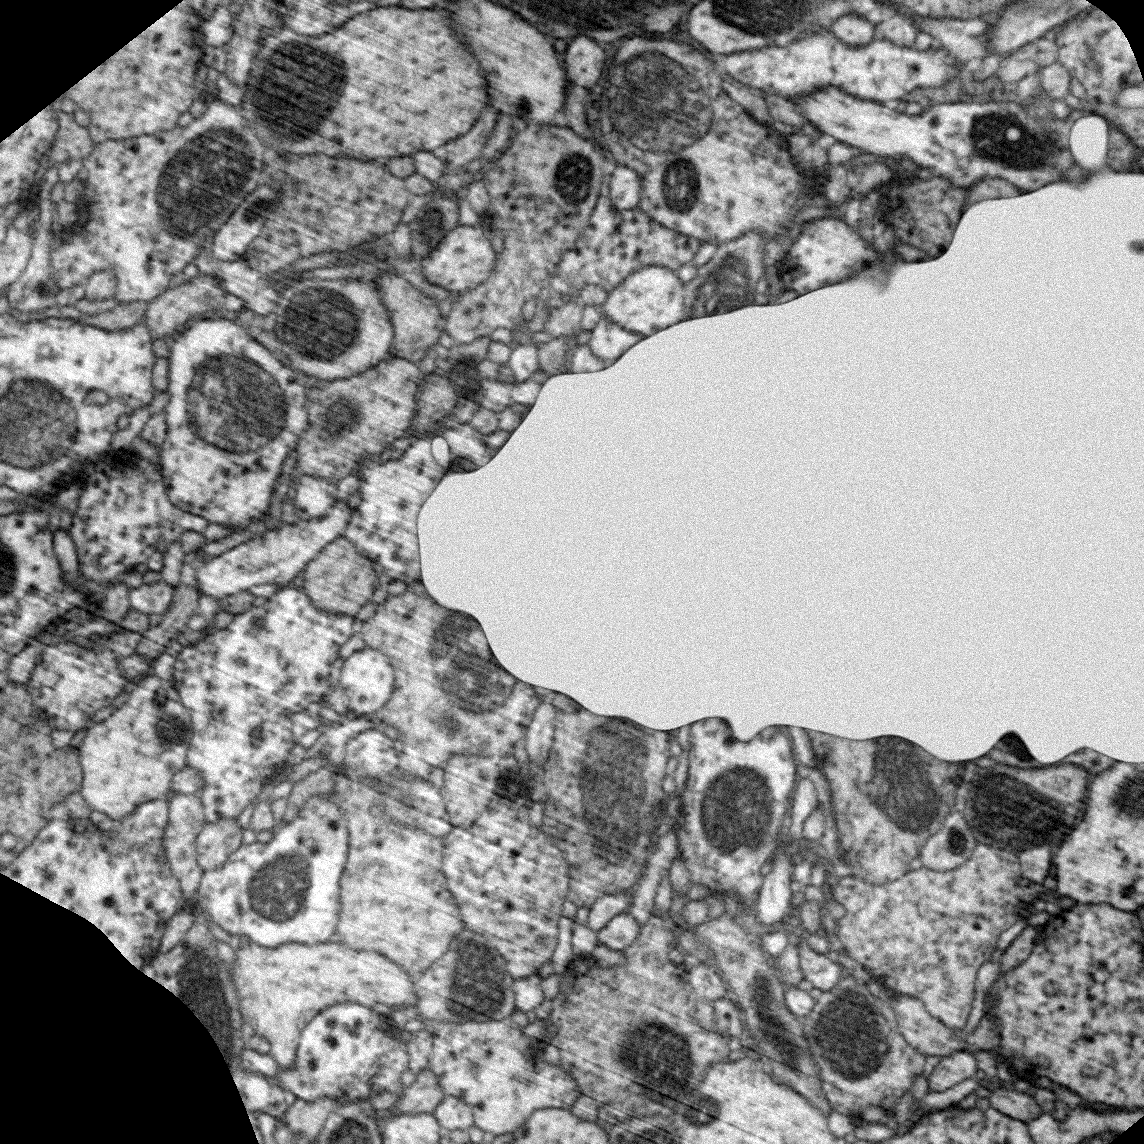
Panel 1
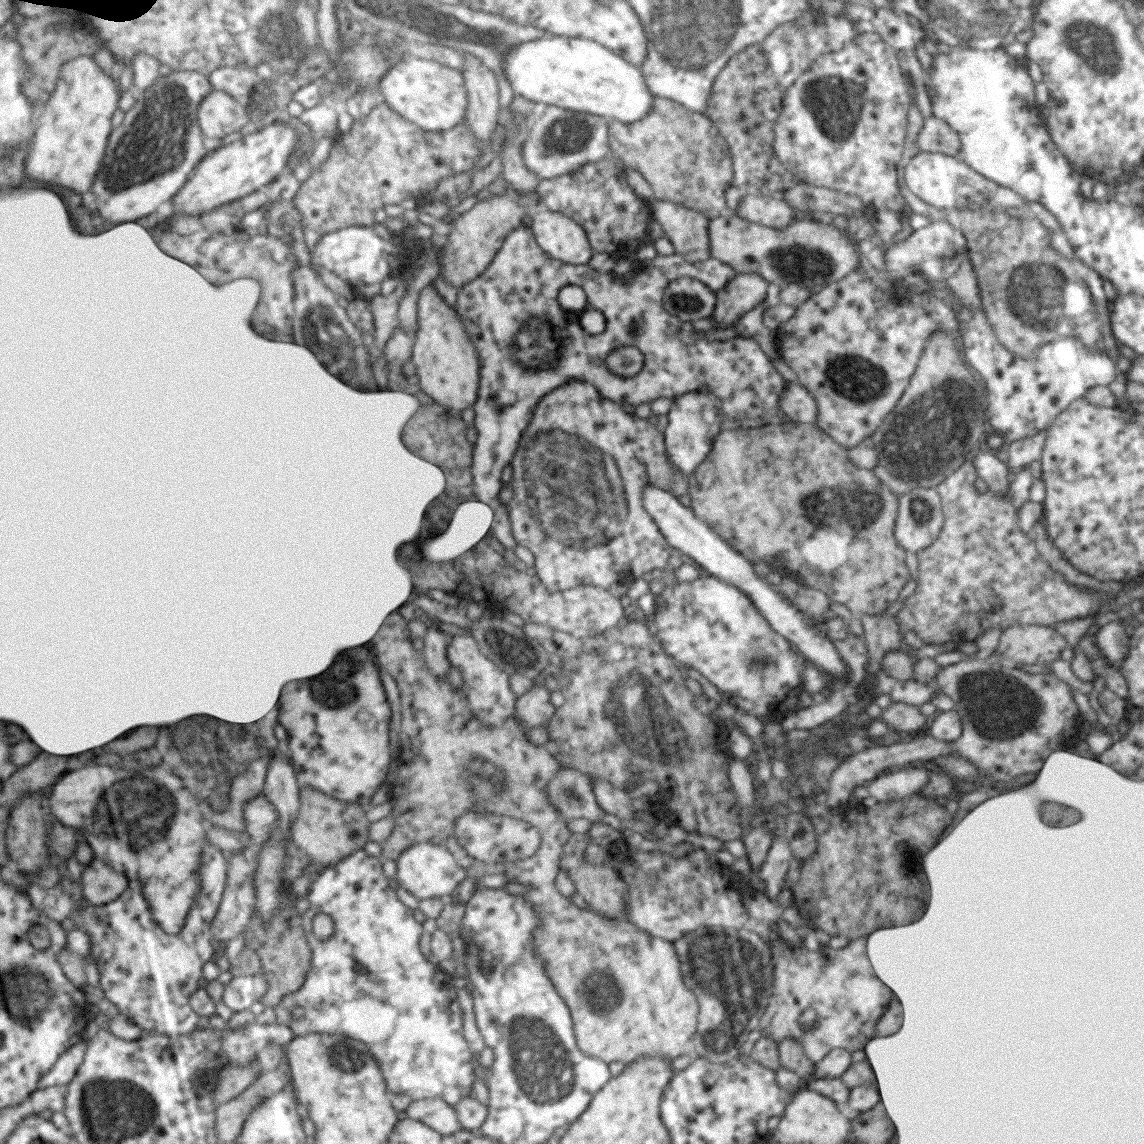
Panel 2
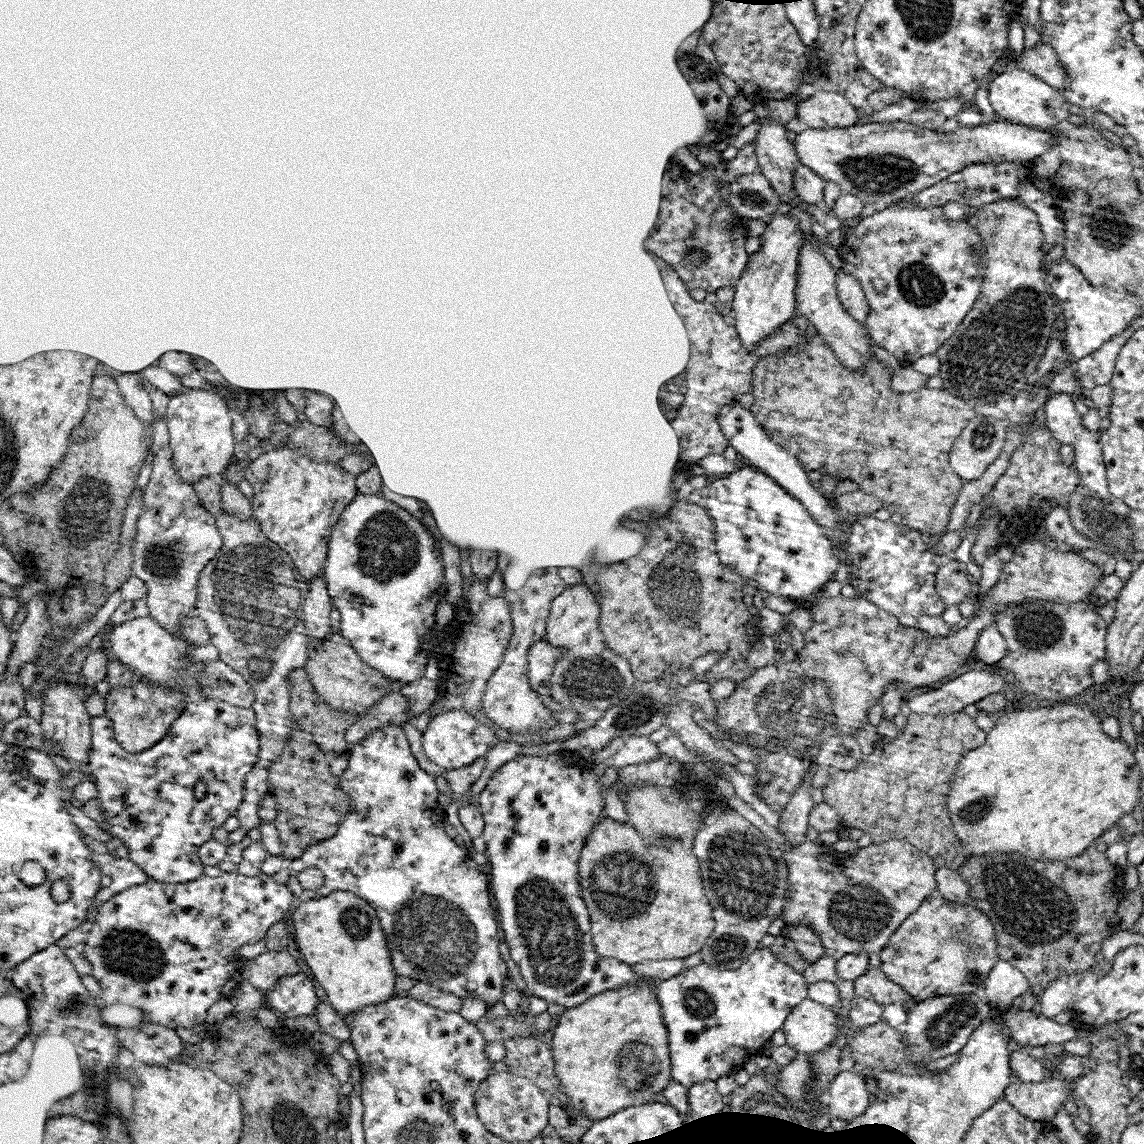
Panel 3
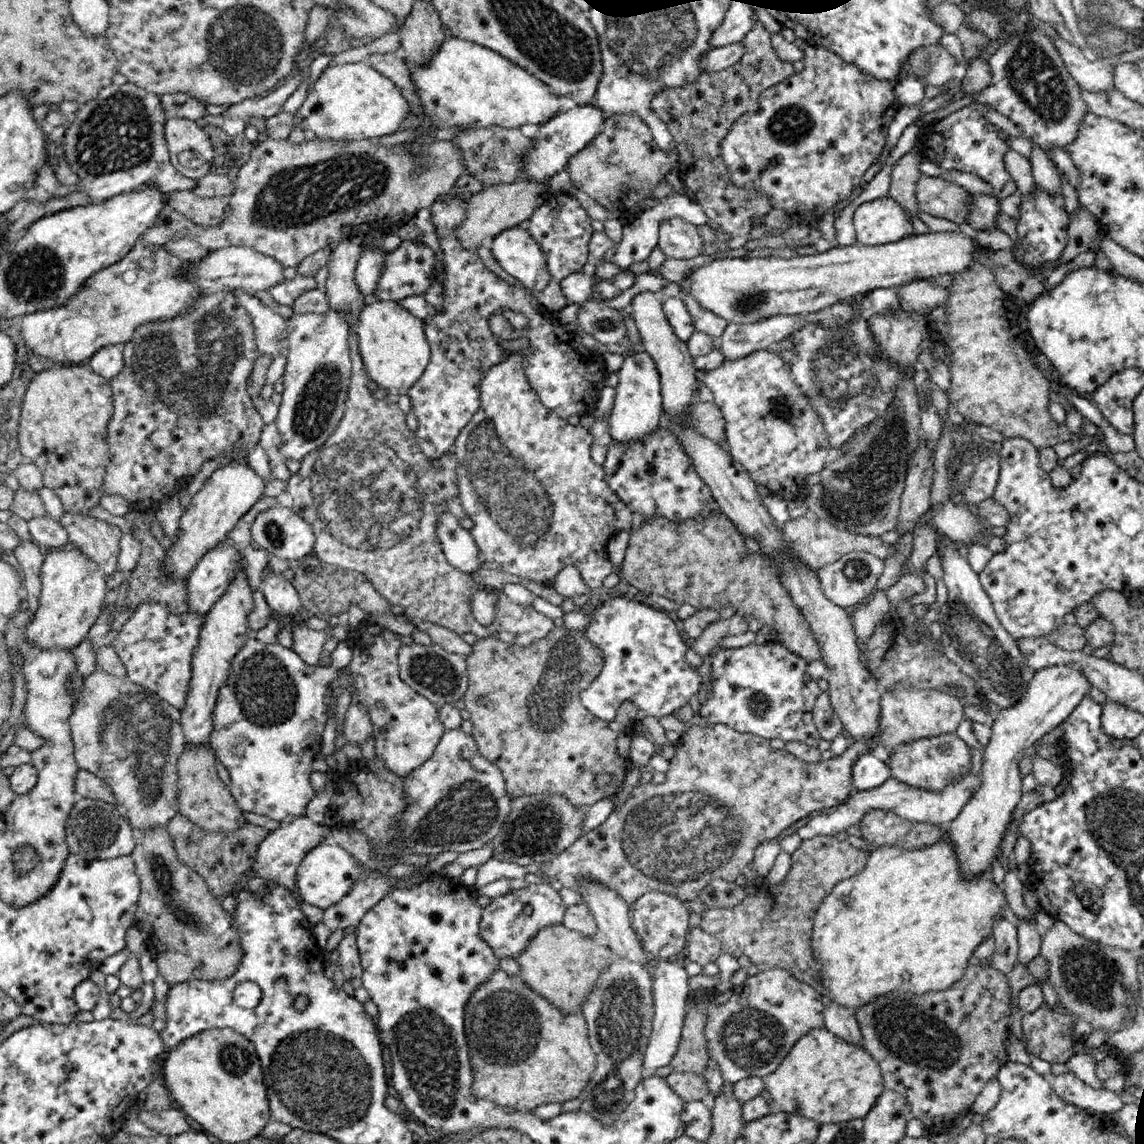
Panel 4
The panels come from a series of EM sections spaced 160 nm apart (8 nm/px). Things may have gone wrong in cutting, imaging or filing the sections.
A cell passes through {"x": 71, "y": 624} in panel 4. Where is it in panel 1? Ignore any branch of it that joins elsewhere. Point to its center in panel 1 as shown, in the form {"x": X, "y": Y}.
{"x": 464, "y": 258}

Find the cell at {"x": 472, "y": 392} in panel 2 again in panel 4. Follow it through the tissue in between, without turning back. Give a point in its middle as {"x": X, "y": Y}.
{"x": 393, "y": 344}

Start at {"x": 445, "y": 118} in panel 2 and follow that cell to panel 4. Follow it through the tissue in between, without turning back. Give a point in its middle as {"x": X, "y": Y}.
{"x": 351, "y": 102}

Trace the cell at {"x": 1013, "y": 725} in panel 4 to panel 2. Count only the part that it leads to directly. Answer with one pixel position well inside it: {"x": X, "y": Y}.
{"x": 1115, "y": 645}

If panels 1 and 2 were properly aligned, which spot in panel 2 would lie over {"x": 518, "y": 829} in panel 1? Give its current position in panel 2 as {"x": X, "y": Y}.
{"x": 641, "y": 844}

